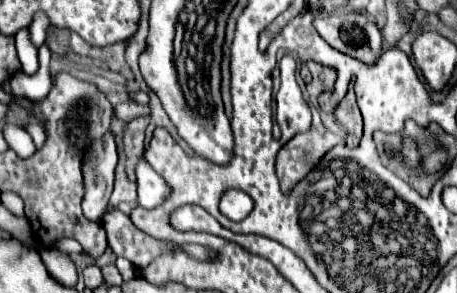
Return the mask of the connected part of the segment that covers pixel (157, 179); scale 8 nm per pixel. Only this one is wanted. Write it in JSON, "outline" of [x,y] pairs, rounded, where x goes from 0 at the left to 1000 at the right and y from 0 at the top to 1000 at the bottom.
{"outline":[[[309,532],[295,573],[300,601],[300,662],[304,662],[304,696],[313,710],[339,710],[357,696],[361,669],[370,662],[370,642],[361,614],[322,560],[322,546]]]}

